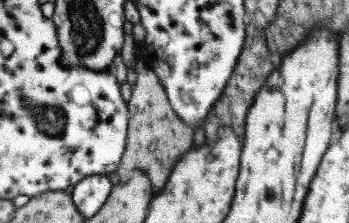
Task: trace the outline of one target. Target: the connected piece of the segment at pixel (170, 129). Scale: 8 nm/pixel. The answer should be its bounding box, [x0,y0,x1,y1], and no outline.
[116,60,193,193]

